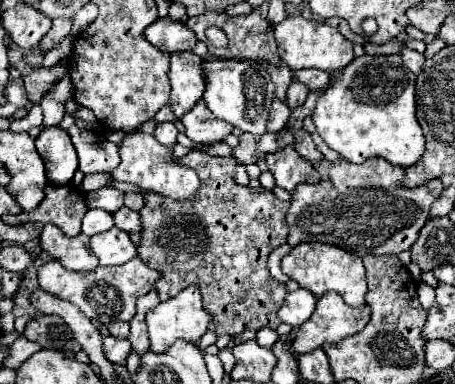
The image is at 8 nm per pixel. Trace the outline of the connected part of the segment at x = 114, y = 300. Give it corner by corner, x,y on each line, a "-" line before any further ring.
138,256
128,260
122,266
110,266
110,268
98,266
92,272
70,272
64,266
60,266
58,260
50,260
38,268
38,282
44,292
76,304
86,318
94,318
102,324
108,324
112,320
128,322
136,312
138,296
144,296
146,292
150,292
158,278
160,278
160,272
150,268

